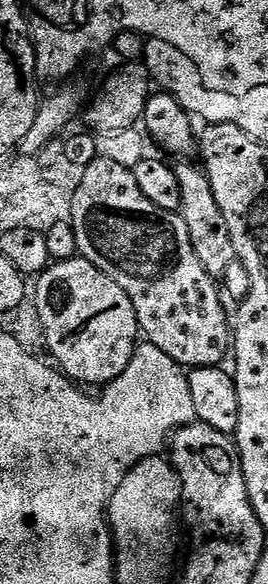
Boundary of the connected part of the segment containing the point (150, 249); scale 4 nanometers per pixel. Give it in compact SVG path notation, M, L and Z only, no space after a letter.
M103 157L95 158L93 164L84 166L79 187L75 189L75 195L71 201L70 223L77 236L79 254L85 260L89 260L89 264L93 264L98 270L105 272L105 276L109 276L109 280L113 280L129 296L129 300L137 312L140 331L145 335L146 341L152 342L157 348L161 348L161 352L165 352L165 356L169 356L184 368L218 367L226 354L228 357L229 314L228 311L223 309L223 301L219 298L219 287L216 279L207 274L205 268L201 268L201 260L197 260L197 252L193 252L193 240L189 240L189 228L185 224L182 213L174 210L158 210L149 200L145 200L141 188L137 188L134 169L122 167L121 164Z

